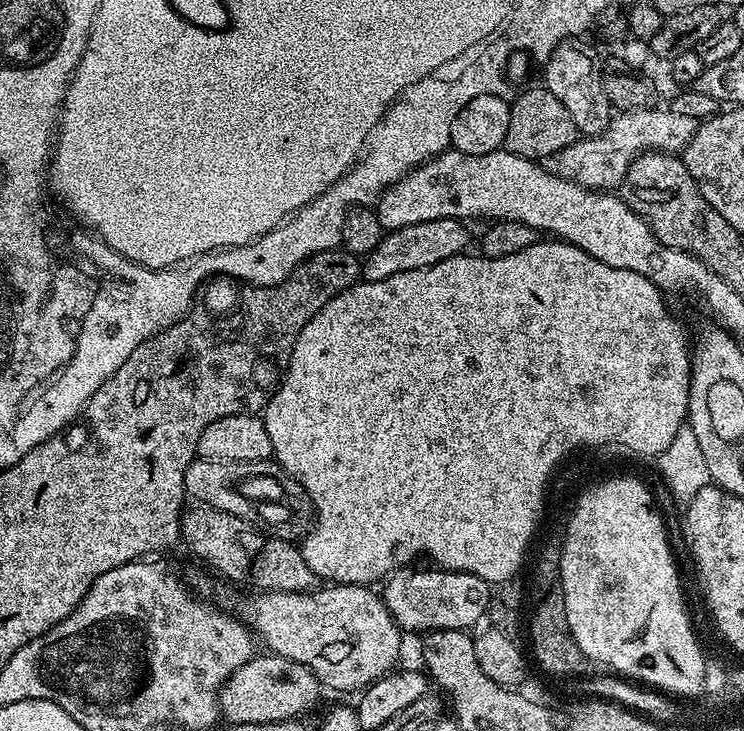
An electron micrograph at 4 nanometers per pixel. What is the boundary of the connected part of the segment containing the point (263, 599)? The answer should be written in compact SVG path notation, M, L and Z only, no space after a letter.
M333 583L317 586L311 592L257 591L245 602L242 619L258 637L259 643L268 647L265 649L269 653L305 664L325 689L356 694L392 672L400 656L402 629L396 625L383 599L372 591L371 587L362 584Z

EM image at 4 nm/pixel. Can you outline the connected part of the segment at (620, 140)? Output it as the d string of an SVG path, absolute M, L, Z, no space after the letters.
M660 107L639 108L633 112L613 115L600 135L577 139L551 157L551 171L575 184L581 184L584 188L616 190L626 178L637 156L646 152L682 153L694 138L698 122L683 114L674 114L667 107Z

